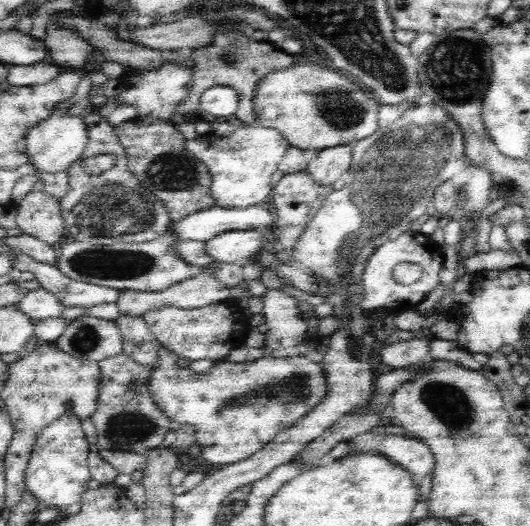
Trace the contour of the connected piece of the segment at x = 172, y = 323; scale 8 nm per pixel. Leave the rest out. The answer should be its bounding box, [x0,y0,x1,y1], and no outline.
[142,300,240,365]

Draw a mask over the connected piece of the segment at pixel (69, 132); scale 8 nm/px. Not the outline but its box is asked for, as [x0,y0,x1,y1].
[26,113,88,171]

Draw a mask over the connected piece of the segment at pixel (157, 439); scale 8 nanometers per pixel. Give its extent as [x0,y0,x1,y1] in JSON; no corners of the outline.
[91,354,175,455]

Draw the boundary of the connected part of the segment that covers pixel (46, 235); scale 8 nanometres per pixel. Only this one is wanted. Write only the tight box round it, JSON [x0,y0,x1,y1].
[15,189,65,245]

